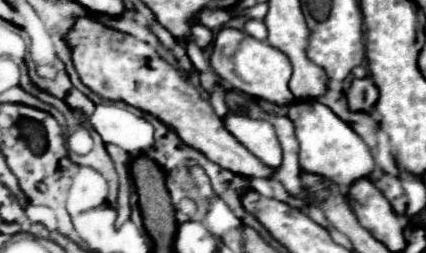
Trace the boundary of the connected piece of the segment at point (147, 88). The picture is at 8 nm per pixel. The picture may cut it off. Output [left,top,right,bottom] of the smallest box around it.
[65,16,275,180]

